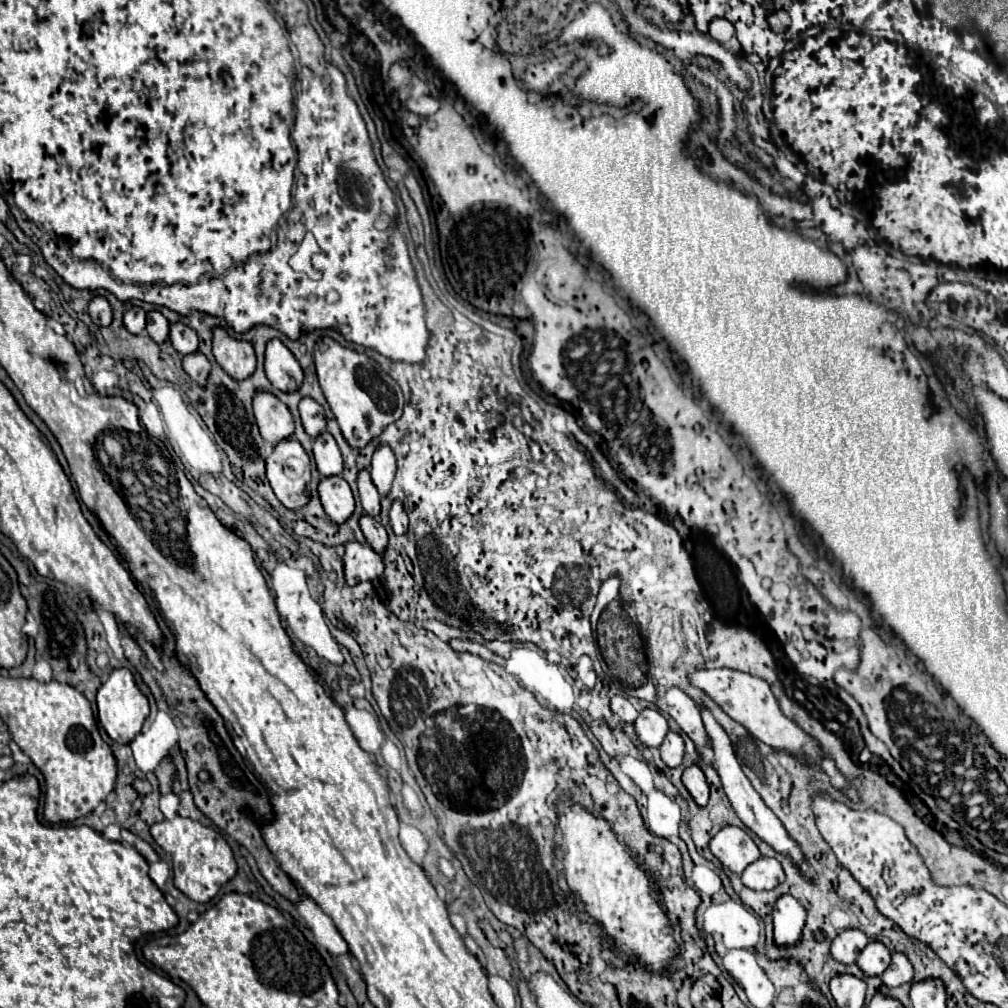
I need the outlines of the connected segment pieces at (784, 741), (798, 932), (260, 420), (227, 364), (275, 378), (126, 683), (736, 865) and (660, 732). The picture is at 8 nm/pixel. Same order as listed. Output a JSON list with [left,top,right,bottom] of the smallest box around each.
[[688,667,858,803],[772,895,806,947],[254,393,294,447],[214,329,256,381],[264,339,304,393],[98,667,148,745],[710,827,760,875],[634,709,668,747]]

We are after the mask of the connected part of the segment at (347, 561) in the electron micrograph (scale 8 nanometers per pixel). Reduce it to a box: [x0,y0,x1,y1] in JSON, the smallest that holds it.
[342,541,384,585]

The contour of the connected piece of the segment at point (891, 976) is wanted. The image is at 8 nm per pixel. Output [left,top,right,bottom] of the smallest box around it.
[882,953,914,987]

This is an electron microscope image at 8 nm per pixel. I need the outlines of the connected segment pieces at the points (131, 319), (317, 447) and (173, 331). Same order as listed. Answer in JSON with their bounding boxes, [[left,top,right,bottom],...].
[[124,307,146,335],[314,431,344,477],[170,323,198,355]]

